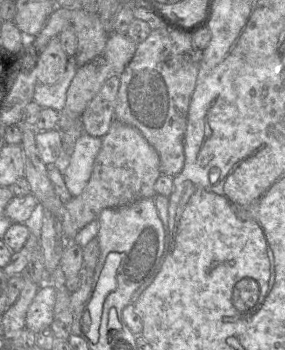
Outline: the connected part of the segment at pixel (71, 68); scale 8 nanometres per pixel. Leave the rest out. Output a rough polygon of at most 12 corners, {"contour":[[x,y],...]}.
{"contour":[[68,56],[63,77],[53,85],[37,83],[33,101],[61,112],[77,69]]}

